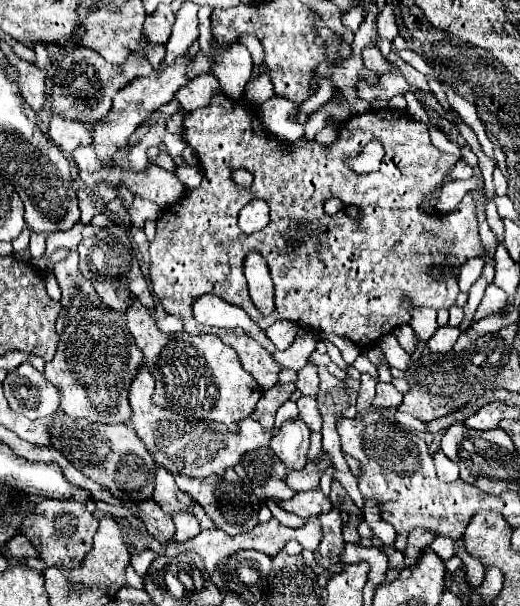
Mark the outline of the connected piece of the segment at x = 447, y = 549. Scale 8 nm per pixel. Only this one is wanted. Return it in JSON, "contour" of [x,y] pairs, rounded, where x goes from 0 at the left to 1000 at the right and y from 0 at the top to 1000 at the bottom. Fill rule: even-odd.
{"contour":[[[838,886],[838,893],[835,893],[827,903],[831,903],[831,909],[838,909],[850,922],[865,922],[869,916],[877,916],[873,889],[865,889],[865,886]]]}

